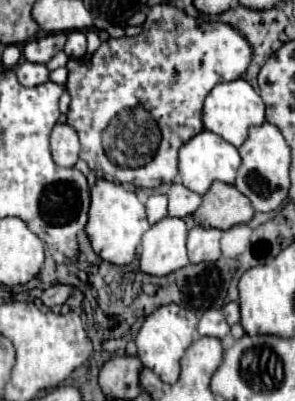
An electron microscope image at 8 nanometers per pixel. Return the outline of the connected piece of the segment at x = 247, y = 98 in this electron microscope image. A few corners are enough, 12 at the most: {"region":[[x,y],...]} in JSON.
{"region":[[244,79],[216,85],[202,123],[240,147],[264,123],[264,101]]}

